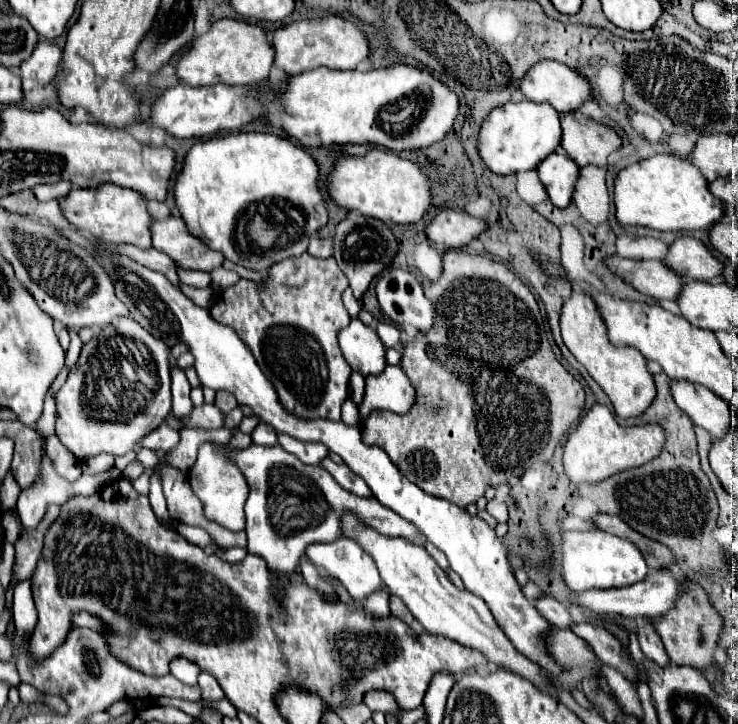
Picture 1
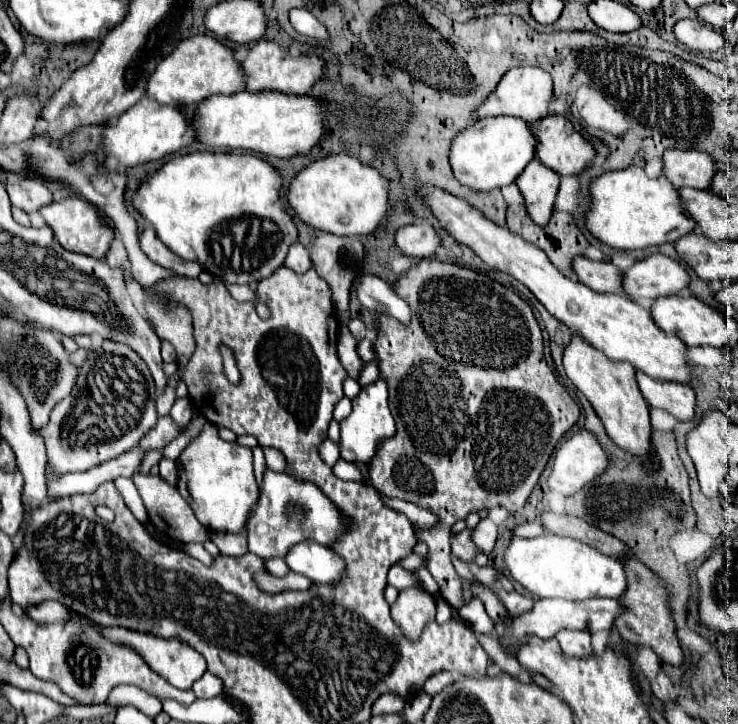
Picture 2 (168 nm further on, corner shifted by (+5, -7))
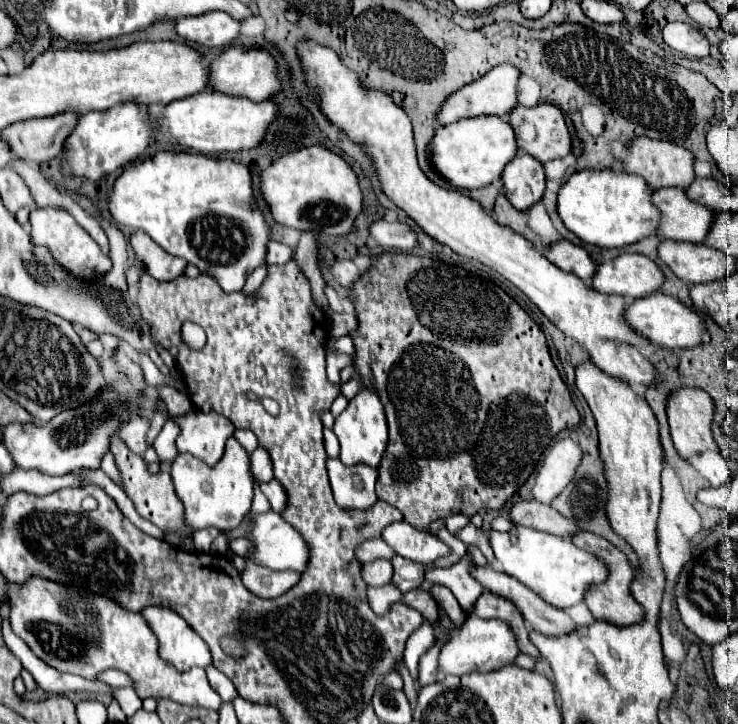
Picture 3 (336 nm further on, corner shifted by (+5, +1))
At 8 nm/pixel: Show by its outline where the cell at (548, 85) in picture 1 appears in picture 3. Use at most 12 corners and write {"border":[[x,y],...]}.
{"border":[[495,66],[449,96],[437,122],[517,106],[521,70]]}

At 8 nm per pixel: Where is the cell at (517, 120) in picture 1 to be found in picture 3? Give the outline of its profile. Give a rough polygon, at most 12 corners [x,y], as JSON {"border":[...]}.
{"border":[[499,116],[439,126],[431,162],[457,188],[501,178],[517,154]]}

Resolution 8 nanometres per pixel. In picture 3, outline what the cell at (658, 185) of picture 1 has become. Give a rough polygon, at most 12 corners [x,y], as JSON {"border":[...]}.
{"border":[[617,168],[579,170],[559,216],[583,242],[657,234],[653,190]]}

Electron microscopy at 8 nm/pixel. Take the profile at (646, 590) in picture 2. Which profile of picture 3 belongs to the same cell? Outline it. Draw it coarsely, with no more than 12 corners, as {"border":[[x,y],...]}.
{"border":[[579,532],[573,542],[601,556],[609,578],[593,586],[585,604],[599,620],[643,622],[633,598],[635,570],[607,538]]}

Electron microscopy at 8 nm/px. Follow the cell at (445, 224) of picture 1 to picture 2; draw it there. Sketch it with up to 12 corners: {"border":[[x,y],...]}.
{"border":[[427,224],[395,232],[395,246],[413,258],[429,258],[439,248]]}

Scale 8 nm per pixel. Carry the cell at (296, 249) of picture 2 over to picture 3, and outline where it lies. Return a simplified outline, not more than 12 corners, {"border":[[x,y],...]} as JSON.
{"border":[[269,242],[267,264],[293,260],[295,250],[283,242]]}

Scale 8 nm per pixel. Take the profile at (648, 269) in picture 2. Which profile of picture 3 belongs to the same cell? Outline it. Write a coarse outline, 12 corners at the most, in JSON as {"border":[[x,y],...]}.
{"border":[[643,254],[599,264],[593,288],[631,300],[661,290],[663,270]]}

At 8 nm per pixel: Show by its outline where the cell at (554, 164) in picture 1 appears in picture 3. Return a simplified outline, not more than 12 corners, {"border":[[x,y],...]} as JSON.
{"border":[[517,154],[503,170],[507,198],[527,210],[543,198],[545,168]]}

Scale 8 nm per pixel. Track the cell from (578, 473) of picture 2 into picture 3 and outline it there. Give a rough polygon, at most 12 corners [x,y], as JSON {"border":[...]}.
{"border":[[575,436],[555,442],[533,486],[549,504],[573,480],[583,450]]}

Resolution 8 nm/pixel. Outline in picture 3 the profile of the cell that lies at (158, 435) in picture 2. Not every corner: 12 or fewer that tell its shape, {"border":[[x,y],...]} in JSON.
{"border":[[129,418],[119,438],[135,452],[145,454],[151,418]]}

